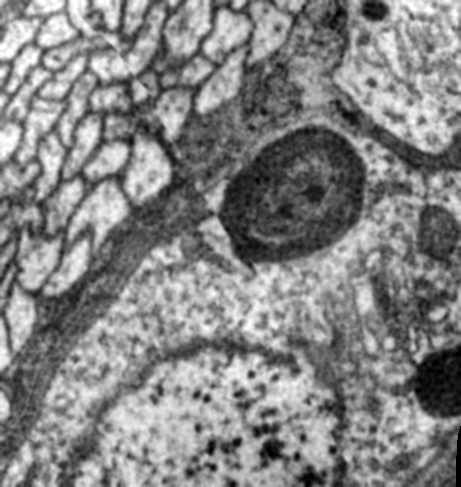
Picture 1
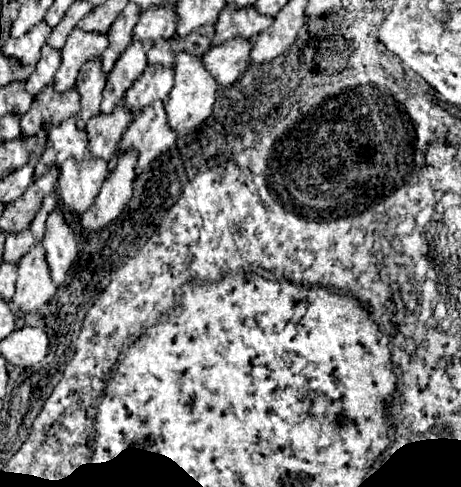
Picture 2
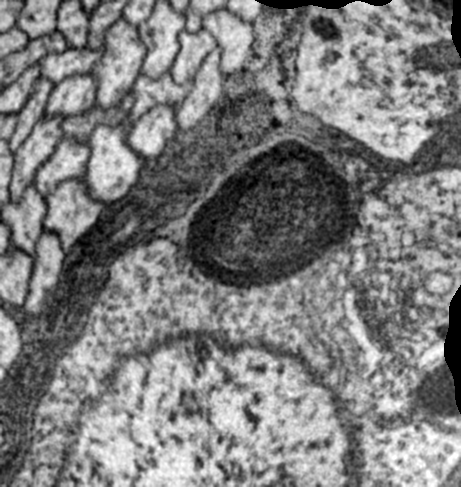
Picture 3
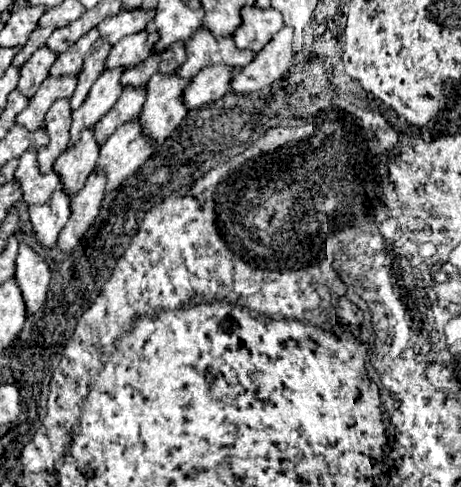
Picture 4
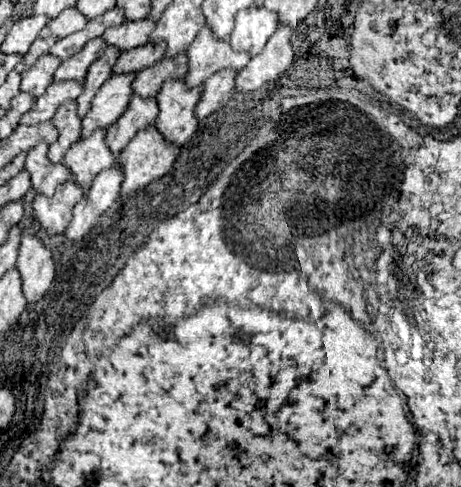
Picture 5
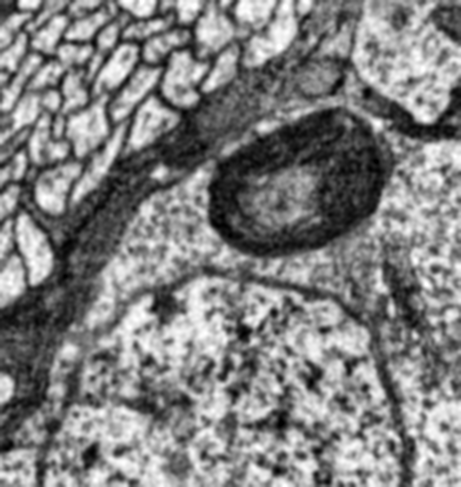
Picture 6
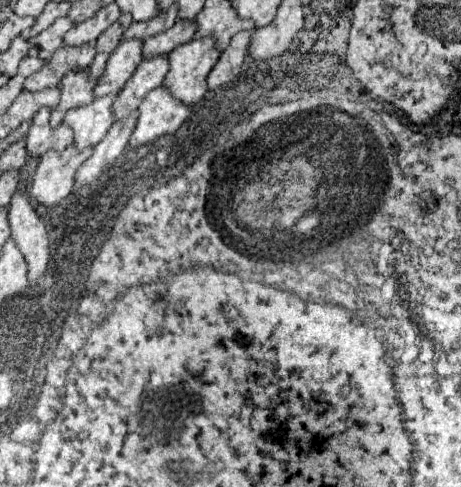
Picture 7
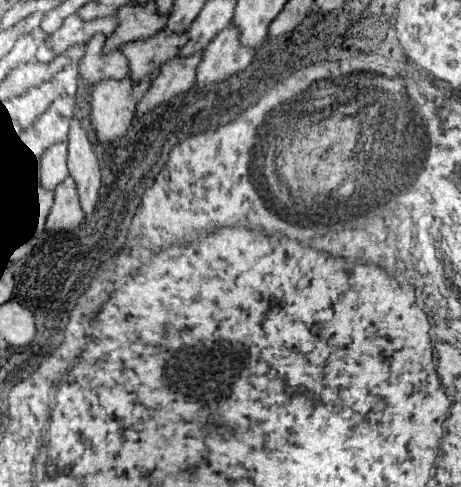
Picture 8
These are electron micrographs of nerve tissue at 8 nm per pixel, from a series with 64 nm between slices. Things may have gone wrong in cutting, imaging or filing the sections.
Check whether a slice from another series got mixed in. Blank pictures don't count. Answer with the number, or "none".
none

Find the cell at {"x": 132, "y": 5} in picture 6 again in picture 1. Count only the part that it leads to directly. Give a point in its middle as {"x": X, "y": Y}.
{"x": 113, "y": 67}

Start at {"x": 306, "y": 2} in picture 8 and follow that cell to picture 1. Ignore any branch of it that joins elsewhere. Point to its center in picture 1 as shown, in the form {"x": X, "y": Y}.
{"x": 173, "y": 110}

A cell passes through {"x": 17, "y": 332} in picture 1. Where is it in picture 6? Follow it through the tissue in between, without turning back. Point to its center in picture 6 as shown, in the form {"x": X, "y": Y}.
{"x": 33, "y": 243}

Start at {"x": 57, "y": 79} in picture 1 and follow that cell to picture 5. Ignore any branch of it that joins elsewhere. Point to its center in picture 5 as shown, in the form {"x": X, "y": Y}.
{"x": 74, "y": 69}

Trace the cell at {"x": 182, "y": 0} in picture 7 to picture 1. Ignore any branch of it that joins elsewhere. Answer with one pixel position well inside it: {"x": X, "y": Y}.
{"x": 137, "y": 61}

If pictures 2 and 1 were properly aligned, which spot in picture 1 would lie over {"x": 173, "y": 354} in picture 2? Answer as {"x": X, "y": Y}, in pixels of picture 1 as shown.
{"x": 136, "y": 414}

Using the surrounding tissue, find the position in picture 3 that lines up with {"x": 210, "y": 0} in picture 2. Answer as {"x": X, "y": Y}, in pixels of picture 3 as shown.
{"x": 119, "y": 78}

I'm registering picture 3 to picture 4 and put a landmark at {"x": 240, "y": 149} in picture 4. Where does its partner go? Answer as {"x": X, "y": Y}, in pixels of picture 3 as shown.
{"x": 205, "y": 178}

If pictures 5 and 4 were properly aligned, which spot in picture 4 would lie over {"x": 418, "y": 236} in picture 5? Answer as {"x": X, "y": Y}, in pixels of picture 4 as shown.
{"x": 413, "y": 236}

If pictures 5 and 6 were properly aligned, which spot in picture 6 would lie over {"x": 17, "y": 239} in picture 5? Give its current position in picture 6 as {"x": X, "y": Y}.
{"x": 17, "y": 233}

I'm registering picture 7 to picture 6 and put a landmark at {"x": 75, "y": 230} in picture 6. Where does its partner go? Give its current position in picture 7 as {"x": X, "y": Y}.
{"x": 73, "y": 229}

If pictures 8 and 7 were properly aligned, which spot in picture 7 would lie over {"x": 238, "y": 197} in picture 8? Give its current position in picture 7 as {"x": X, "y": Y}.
{"x": 195, "y": 232}

